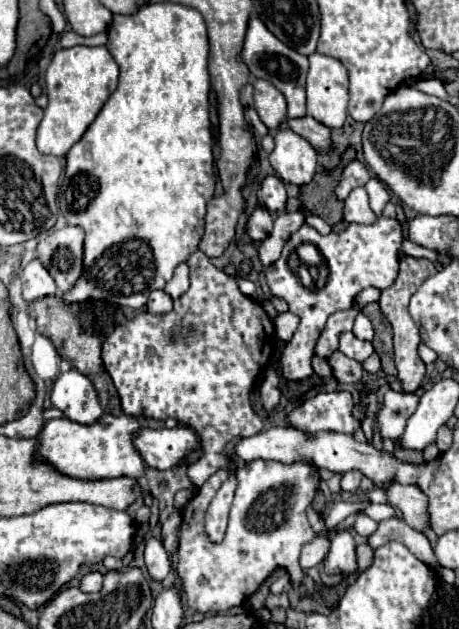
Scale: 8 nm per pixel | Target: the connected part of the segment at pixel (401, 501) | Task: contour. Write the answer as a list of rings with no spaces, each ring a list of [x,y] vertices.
[[[392,483],[388,489],[388,503],[400,511],[402,519],[416,531],[426,533],[430,529],[428,497],[416,485]]]

